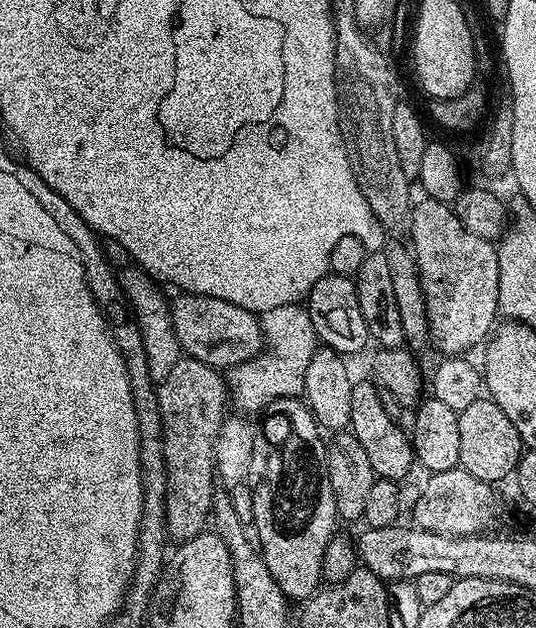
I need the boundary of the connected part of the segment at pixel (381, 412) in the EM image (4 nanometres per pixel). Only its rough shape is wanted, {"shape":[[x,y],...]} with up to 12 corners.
{"shape":[[354,381],[348,429],[377,478],[414,469],[410,435],[372,381]]}

